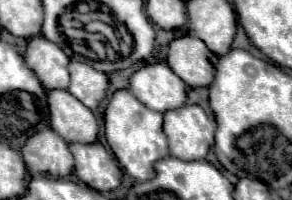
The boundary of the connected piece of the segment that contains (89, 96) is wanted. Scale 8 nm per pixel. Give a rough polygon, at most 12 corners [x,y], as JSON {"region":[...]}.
{"region":[[69,63],[69,93],[95,111],[109,87],[107,75]]}

